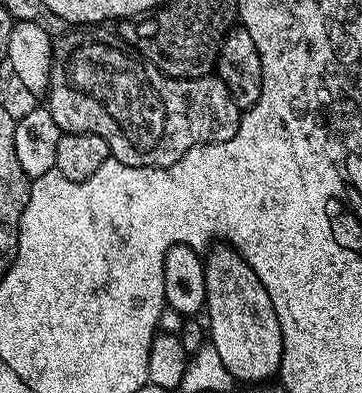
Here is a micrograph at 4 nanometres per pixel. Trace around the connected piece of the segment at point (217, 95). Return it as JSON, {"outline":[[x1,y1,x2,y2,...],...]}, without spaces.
{"outline":[[77,27,54,34,51,42,50,78,45,106,60,132,93,133,109,145,111,158,134,167,168,167,200,143,233,137,239,128,241,108,231,100,218,77,172,79,155,65,138,57,125,39,105,27]]}

